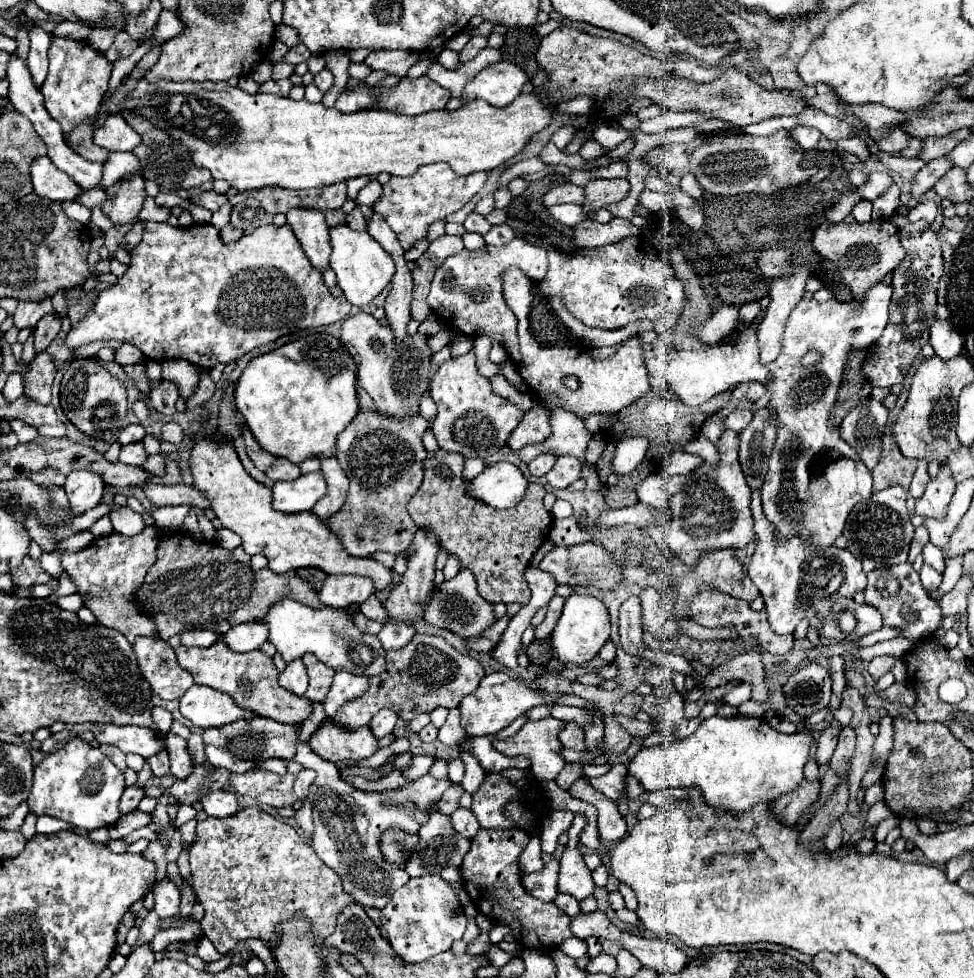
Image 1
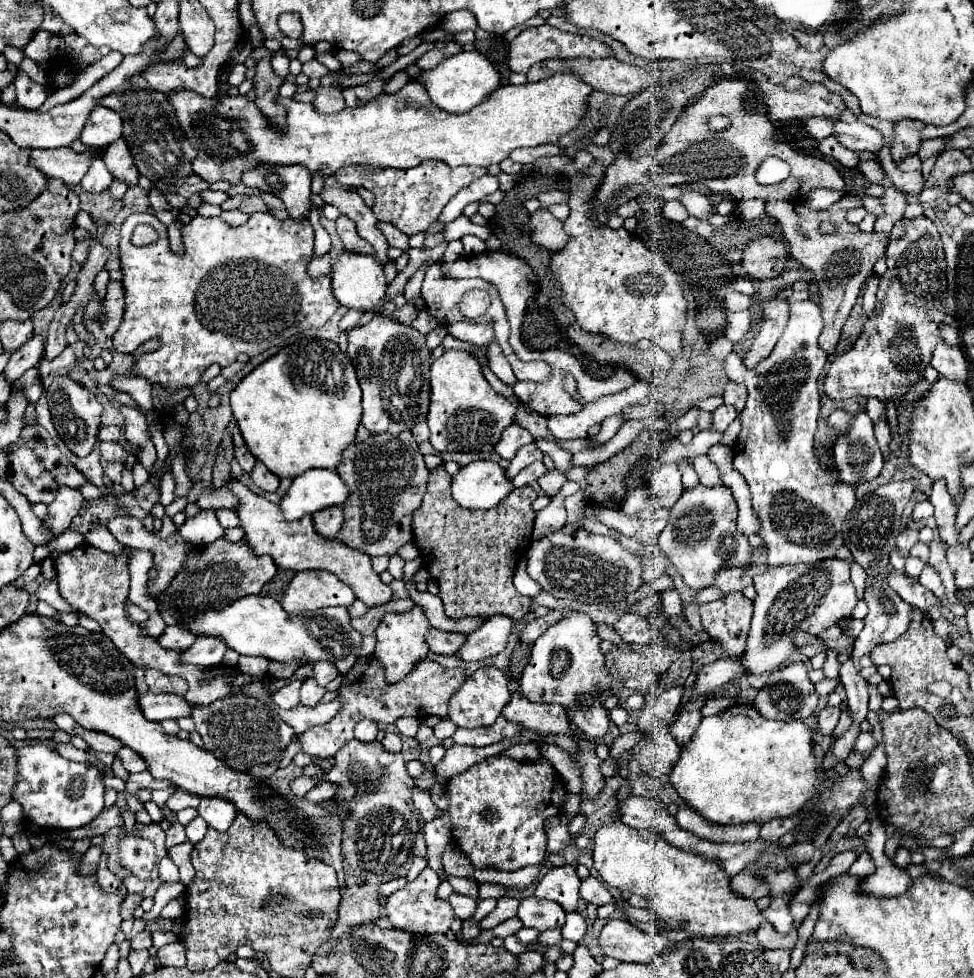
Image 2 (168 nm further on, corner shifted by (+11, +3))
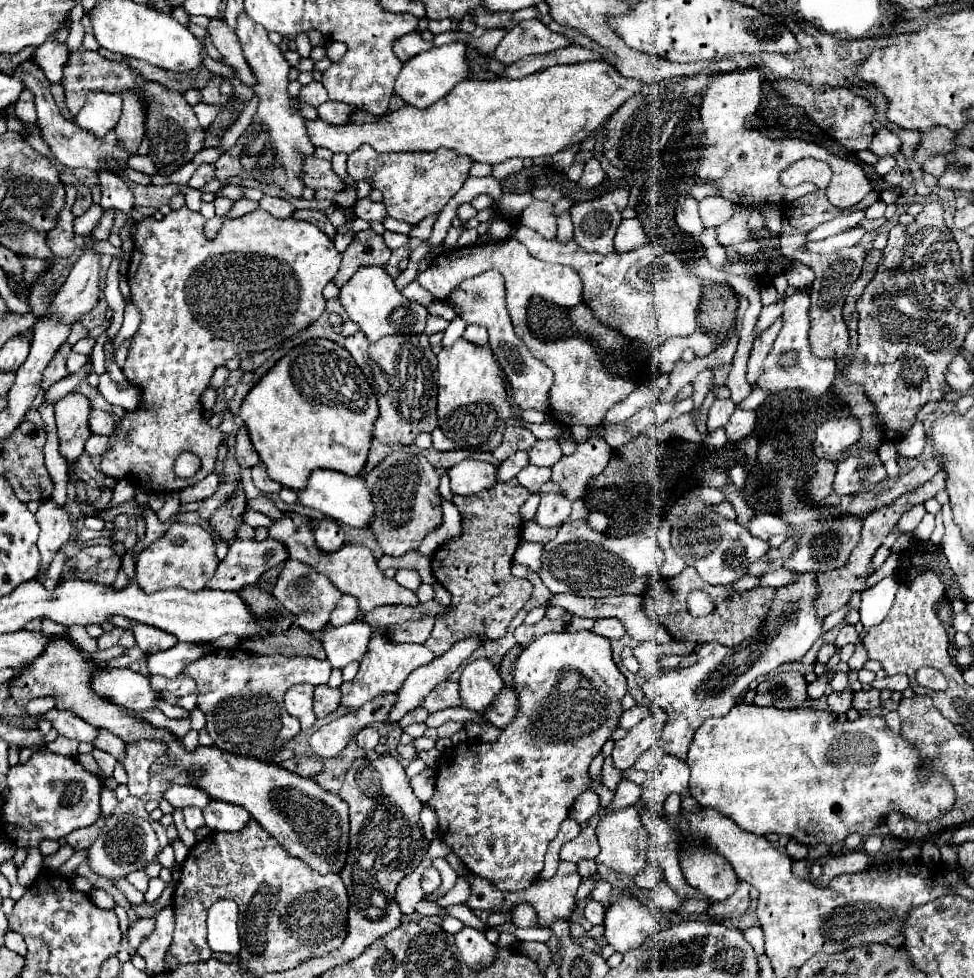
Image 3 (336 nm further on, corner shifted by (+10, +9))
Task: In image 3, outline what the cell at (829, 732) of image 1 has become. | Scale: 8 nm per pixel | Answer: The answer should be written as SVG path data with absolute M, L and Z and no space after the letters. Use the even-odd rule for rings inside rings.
M850 689L844 691L832 691L828 695L828 707L832 713L846 713L852 707L852 697L854 693Z

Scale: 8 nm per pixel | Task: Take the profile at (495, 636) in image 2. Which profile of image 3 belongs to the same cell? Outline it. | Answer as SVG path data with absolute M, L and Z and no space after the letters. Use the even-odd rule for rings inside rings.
M470 637L464 641L458 641L450 651L446 651L442 657L436 657L432 663L418 667L414 673L410 673L410 677L406 679L406 683L402 685L402 689L398 691L398 699L390 711L390 717L386 719L388 725L398 725L400 719L418 709L422 705L422 701L426 699L426 695L440 685L442 681L448 681L448 677L460 667L462 661L466 661L474 649L480 645L478 637Z

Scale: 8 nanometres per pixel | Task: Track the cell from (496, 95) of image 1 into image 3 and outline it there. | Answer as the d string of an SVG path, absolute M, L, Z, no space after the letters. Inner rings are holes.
M448 43L442 47L432 47L430 51L418 53L416 57L410 57L410 61L404 63L404 67L396 79L394 93L398 97L402 97L404 103L424 109L426 105L432 105L438 99L442 99L446 93L450 93L450 89L456 83L464 81L466 75L468 75L466 45L464 43Z

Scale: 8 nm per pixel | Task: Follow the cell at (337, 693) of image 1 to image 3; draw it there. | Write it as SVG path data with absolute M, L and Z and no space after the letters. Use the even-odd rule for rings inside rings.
M214 649L206 657L190 663L184 675L192 677L198 685L198 709L206 715L206 731L214 745L226 753L266 757L278 745L300 733L298 719L288 715L284 707L284 693L298 683L324 685L328 683L330 671L330 661L320 661L310 655L266 657L244 649Z

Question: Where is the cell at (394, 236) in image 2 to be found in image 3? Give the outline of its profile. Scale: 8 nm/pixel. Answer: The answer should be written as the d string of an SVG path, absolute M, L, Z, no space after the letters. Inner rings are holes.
M368 197L356 201L354 213L356 213L356 217L360 217L360 219L364 219L364 221L382 221L382 219L388 215L382 203L374 203L374 201L370 201Z

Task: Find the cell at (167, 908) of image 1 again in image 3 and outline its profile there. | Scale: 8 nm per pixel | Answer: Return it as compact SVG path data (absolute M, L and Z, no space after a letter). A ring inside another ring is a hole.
M128 813L110 815L106 817L105 826L100 829L98 839L88 849L88 865L96 875L118 879L134 871L143 870L157 859L158 853L160 853L160 844L148 821L128 815Z

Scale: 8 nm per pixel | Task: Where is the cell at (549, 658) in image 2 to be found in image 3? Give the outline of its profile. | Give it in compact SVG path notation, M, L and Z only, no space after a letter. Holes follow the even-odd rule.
M580 631L580 633L546 633L546 635L538 637L534 643L530 643L520 653L520 657L516 661L514 687L516 687L516 693L518 693L518 713L516 713L514 721L508 727L502 729L498 741L494 741L494 743L462 743L462 745L456 745L452 749L444 751L442 757L440 757L440 763L436 767L434 795L426 801L426 805L436 811L440 839L446 841L452 847L452 851L464 861L464 865L472 873L488 879L500 891L522 891L522 889L528 889L538 879L538 875L542 873L546 847L556 837L556 833L560 829L560 823L564 819L568 819L568 811L570 811L574 799L578 795L582 795L584 791L588 791L588 767L590 767L592 759L600 753L600 749L604 747L604 743L612 737L614 729L618 727L618 721L620 721L620 715L622 715L620 701L622 701L622 697L628 691L626 677L620 673L620 669L612 661L610 639L600 637L600 635L592 633L592 631Z

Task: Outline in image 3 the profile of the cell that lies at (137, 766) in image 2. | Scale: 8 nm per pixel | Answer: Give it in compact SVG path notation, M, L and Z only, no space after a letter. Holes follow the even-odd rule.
M100 729L98 737L94 739L94 747L114 755L116 759L120 759L124 755L124 741L120 737L116 737L114 733L110 733L108 729Z

